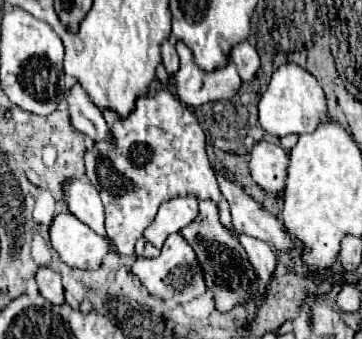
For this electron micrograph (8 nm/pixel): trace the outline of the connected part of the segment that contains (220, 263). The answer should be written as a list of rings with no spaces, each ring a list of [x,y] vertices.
[[[200,200],[198,204],[198,216],[182,230],[182,236],[188,240],[188,244],[192,244],[192,248],[196,250],[198,262],[204,270],[204,278],[206,278],[206,286],[210,290],[216,290],[216,286],[224,284],[230,290],[238,288],[240,284],[246,284],[246,290],[252,290],[256,286],[256,276],[246,260],[244,248],[242,244],[232,236],[230,230],[226,230],[220,220],[218,220],[218,206],[212,200]]]

